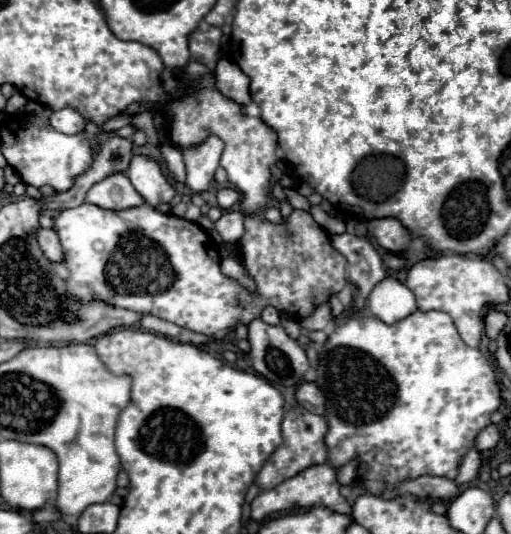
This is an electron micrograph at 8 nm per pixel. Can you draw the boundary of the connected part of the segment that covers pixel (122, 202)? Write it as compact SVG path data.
M111 173L103 181L95 183L89 189L85 201L99 205L101 209L129 209L145 203L143 197L129 183L125 173Z

